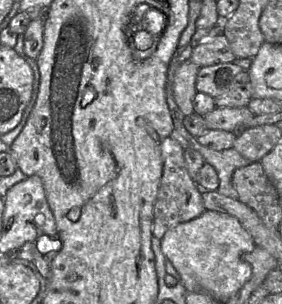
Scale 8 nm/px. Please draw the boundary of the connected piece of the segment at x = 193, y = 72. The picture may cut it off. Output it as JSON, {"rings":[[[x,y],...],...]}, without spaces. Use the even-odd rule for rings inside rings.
{"rings":[[[187,60],[177,68],[174,75],[173,95],[184,116],[194,113],[194,98],[197,93],[196,78],[199,69],[198,65]]]}

